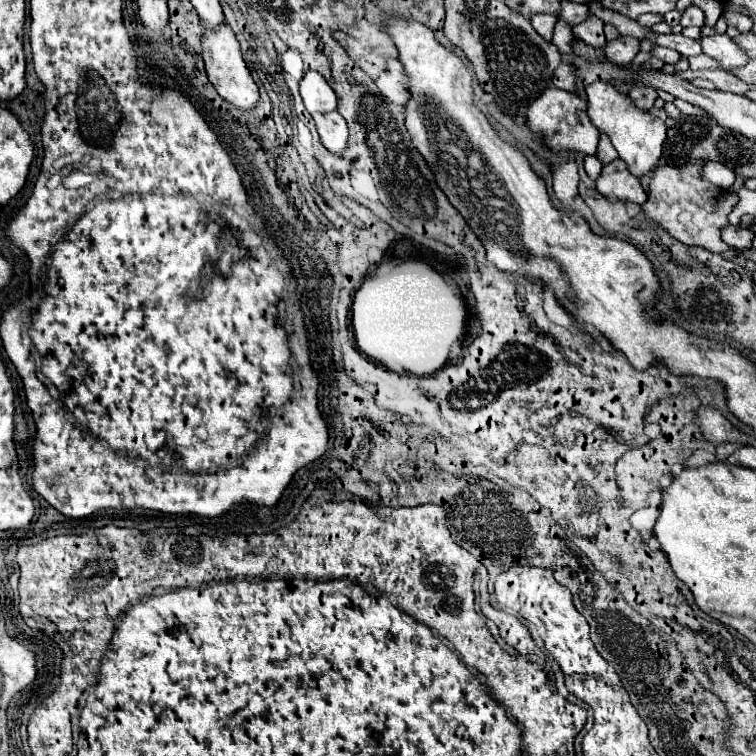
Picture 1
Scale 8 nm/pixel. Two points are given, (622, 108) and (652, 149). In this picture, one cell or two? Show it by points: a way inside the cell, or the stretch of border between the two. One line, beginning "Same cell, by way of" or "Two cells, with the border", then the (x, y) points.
Same cell, by way of (640, 131)

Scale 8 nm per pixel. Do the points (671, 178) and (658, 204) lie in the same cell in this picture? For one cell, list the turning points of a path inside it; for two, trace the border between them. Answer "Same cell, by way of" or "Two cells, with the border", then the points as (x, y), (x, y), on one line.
Same cell, by way of (657, 190)

